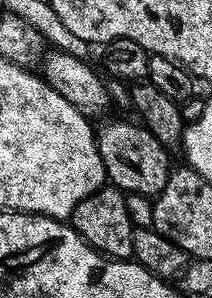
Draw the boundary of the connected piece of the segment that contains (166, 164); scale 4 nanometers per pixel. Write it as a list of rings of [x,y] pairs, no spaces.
[[[105,121],[96,126],[97,150],[103,159],[106,178],[116,185],[122,193],[138,193],[150,199],[167,187],[171,168],[170,150],[164,149],[151,135],[151,131],[140,123],[132,125],[129,121]]]

